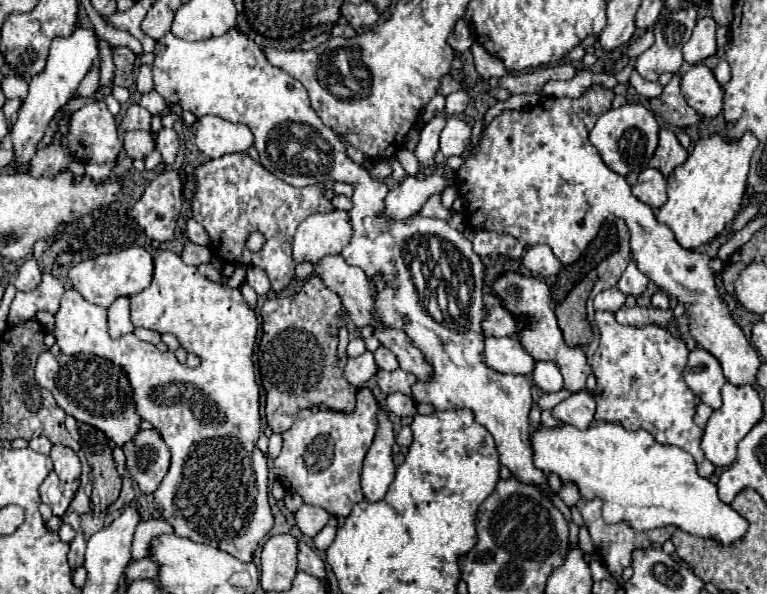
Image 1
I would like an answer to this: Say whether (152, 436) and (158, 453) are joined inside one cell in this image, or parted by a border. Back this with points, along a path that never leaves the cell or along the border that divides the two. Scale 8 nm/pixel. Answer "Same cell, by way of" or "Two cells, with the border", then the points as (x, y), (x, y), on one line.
Same cell, by way of (162, 446)

